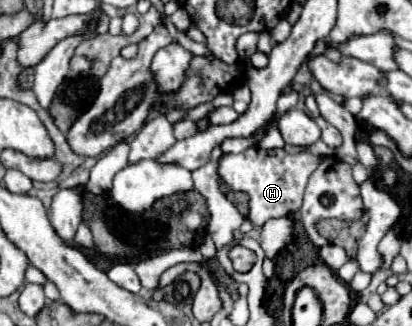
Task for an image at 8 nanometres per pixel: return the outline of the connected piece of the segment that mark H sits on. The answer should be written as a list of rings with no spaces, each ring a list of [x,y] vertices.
[[[251,147],[237,155],[225,155],[221,159],[219,175],[231,185],[233,191],[243,191],[249,195],[249,219],[261,227],[273,217],[285,217],[299,209],[307,181],[319,163],[321,159],[311,153],[291,155],[285,149]]]

